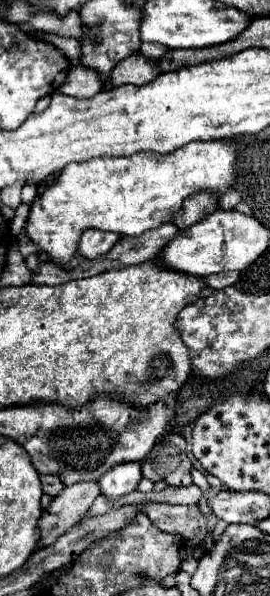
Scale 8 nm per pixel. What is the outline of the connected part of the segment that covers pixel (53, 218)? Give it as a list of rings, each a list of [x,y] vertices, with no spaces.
[[[198,141],[192,145],[184,145],[168,155],[144,151],[130,157],[98,157],[94,161],[72,163],[62,171],[54,185],[50,185],[40,197],[32,201],[26,221],[26,233],[54,265],[66,267],[72,255],[78,251],[80,235],[86,229],[114,231],[118,235],[140,235],[148,229],[156,229],[168,223],[172,215],[180,209],[182,201],[192,193],[212,191],[214,195],[222,195],[226,189],[232,187],[236,149],[238,147],[234,141]]]

